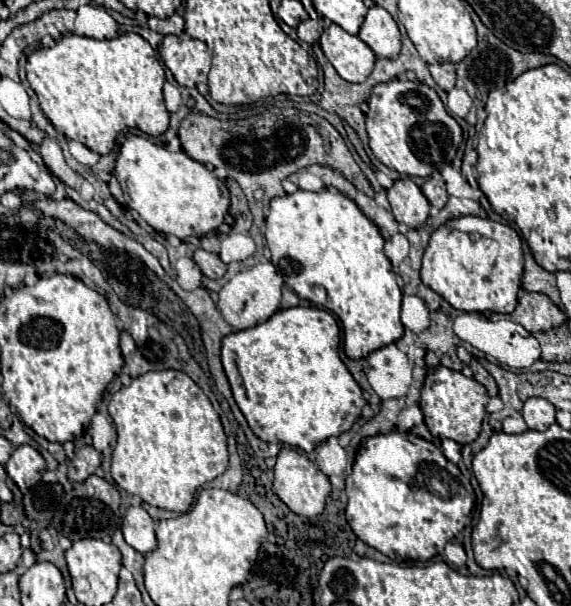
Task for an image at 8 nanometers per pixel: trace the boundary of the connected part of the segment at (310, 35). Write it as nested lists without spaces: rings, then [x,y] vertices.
[[[307,19],[307,21],[299,23],[299,27],[297,27],[297,35],[305,43],[315,43],[319,33],[323,33],[323,27],[319,25],[319,21],[313,21],[313,19]]]

